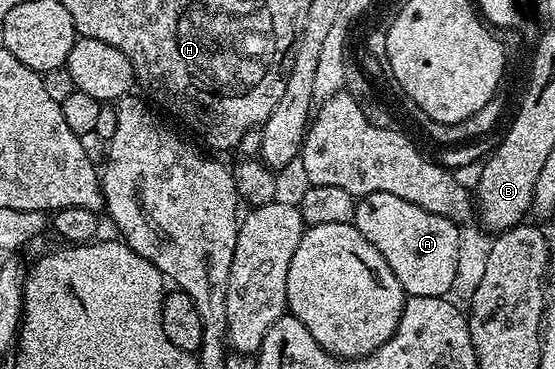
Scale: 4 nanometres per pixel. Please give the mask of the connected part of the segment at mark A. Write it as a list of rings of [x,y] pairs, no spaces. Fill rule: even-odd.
[[[372,193],[360,198],[355,207],[353,224],[383,255],[387,267],[395,271],[395,279],[405,288],[406,294],[411,297],[444,297],[449,288],[457,281],[457,268],[461,265],[461,233],[458,222],[449,221],[443,215],[435,215],[431,211],[423,211],[415,203],[407,203],[407,199],[399,199],[399,195],[390,193]]]

